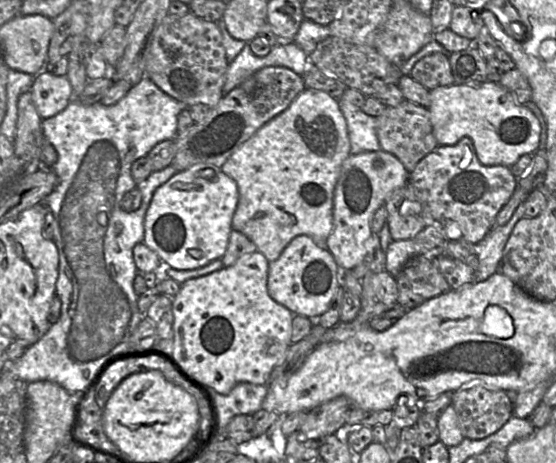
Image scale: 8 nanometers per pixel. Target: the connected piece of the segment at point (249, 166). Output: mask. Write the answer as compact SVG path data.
M303 90L284 111L260 127L220 167L237 183L239 190L232 229L246 235L269 262L278 259L287 245L299 235L307 235L317 246L326 248L326 240L333 228L335 185L341 166L350 154L347 123L338 100L321 90Z

